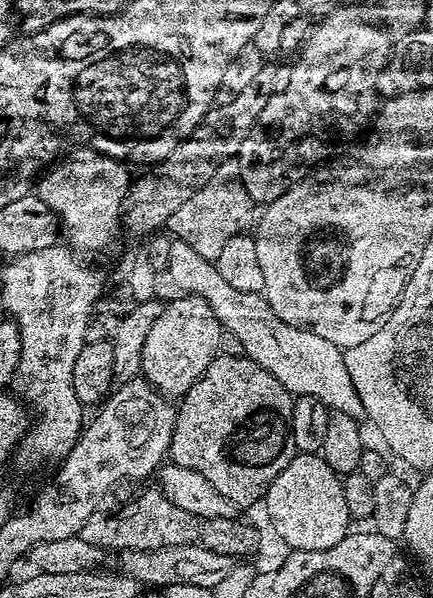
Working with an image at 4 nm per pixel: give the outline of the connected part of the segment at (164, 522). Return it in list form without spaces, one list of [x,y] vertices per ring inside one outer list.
[[[151,486],[148,492],[133,497],[116,512],[105,512],[100,510],[92,514],[89,522],[81,526],[78,535],[85,542],[104,550],[119,548],[118,550],[129,552],[148,552],[165,546],[193,544],[199,539],[199,517],[173,506],[173,502],[169,502],[169,498],[165,498],[165,494],[155,486]]]

